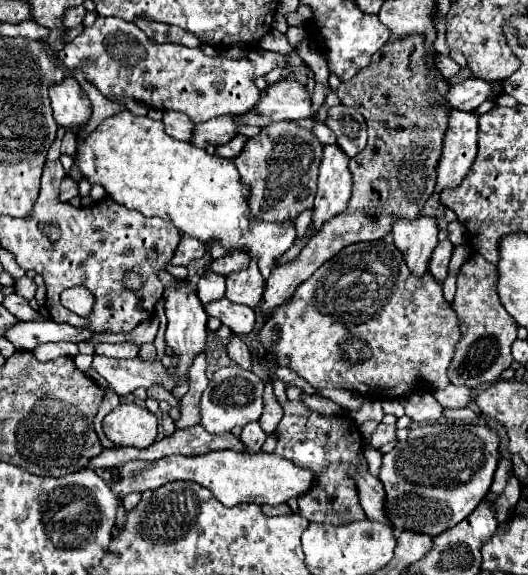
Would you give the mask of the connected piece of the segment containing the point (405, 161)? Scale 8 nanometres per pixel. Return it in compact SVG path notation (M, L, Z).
M420 34L388 42L372 56L364 70L340 82L336 90L340 102L362 112L368 124L368 146L348 164L354 182L352 198L342 214L328 220L322 230L308 240L296 260L272 270L260 304L264 318L286 304L296 288L342 248L356 242L380 240L392 232L392 224L398 218L420 216L436 186L436 162L440 160L450 116L450 110L444 106L448 88L450 84L442 78L440 70L424 66L424 42Z

